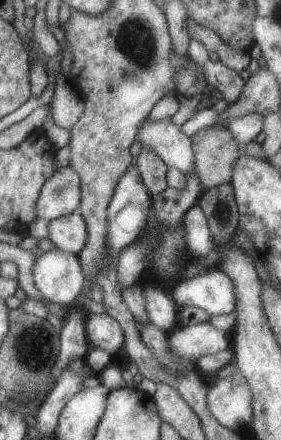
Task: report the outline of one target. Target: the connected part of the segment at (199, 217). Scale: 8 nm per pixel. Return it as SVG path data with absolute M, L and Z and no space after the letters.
M195 203L183 215L186 251L190 258L203 257L213 247L205 214Z

